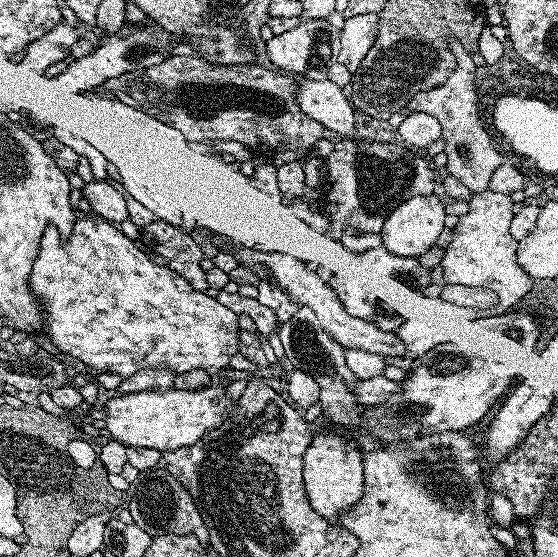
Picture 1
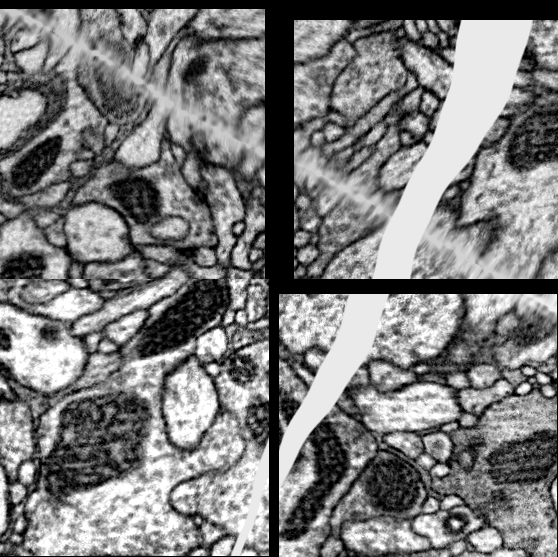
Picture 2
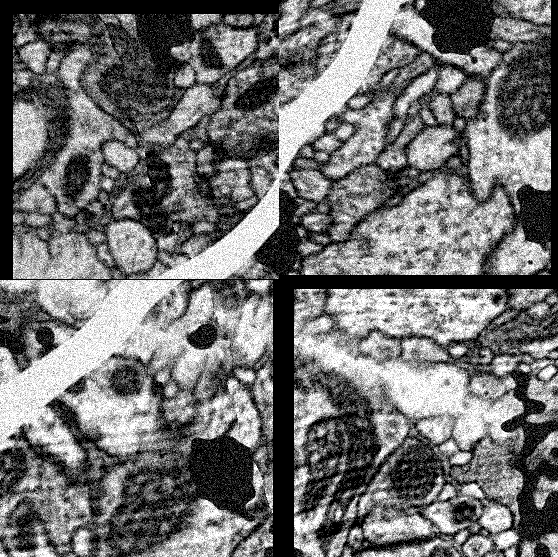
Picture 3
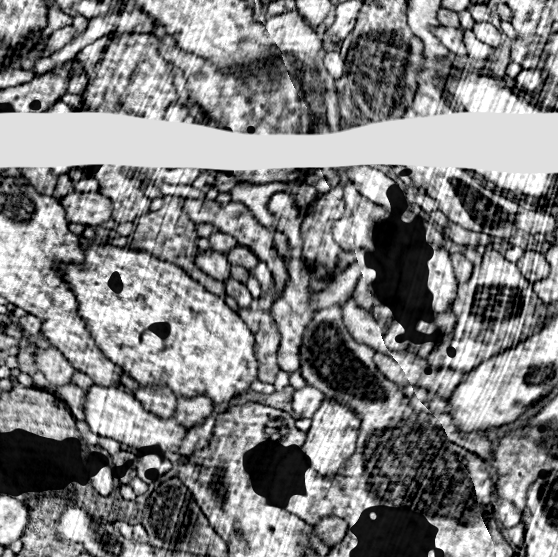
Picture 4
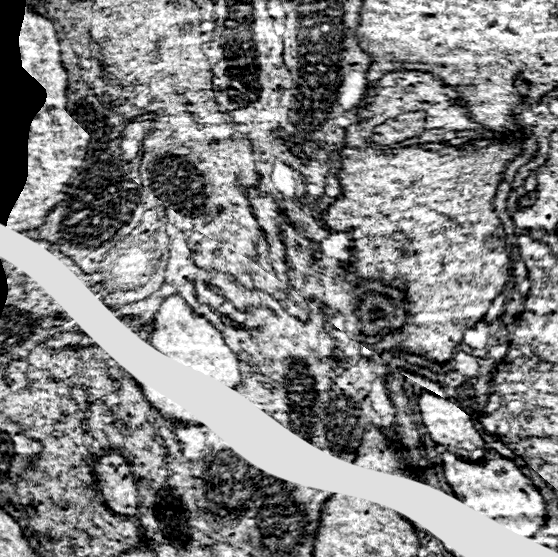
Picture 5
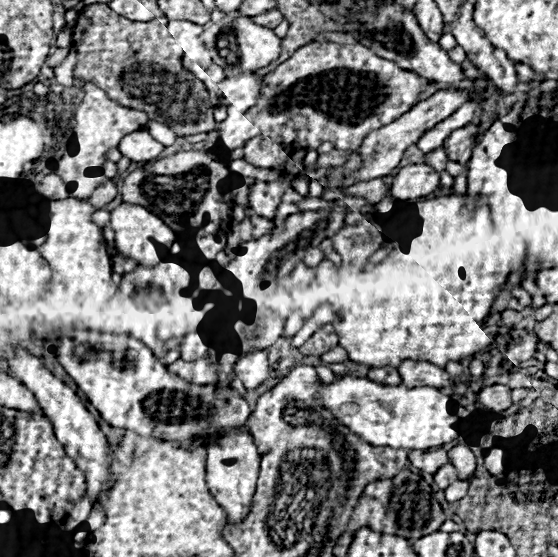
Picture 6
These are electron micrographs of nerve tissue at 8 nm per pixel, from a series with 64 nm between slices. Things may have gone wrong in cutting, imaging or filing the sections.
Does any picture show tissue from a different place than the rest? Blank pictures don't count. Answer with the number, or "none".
5

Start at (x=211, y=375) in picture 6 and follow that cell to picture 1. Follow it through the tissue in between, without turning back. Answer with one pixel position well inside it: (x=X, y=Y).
(x=371, y=392)

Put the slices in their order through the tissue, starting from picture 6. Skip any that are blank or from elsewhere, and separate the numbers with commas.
6, 1, 3, 2, 4

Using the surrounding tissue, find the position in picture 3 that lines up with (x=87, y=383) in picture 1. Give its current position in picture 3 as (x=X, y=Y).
(x=478, y=350)

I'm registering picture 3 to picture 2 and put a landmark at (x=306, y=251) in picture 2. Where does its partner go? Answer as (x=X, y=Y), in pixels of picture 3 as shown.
(x=317, y=218)

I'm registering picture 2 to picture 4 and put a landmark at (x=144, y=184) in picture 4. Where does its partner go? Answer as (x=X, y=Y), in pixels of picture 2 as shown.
(x=354, y=156)

